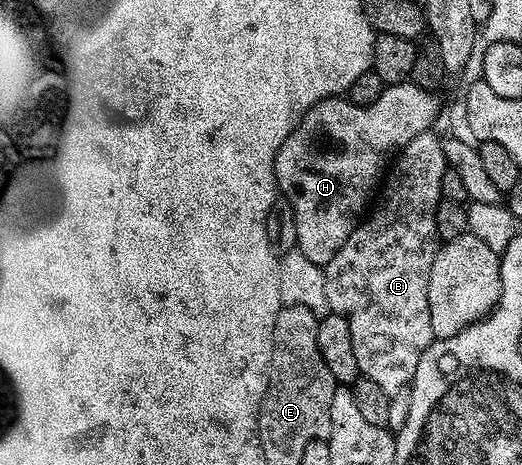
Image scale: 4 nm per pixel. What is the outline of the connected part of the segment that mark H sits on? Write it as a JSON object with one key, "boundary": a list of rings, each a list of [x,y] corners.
{"boundary":[[[412,80],[386,85],[383,96],[379,96],[375,104],[366,106],[357,106],[341,96],[326,96],[304,114],[293,134],[283,140],[273,167],[280,193],[289,197],[288,205],[295,216],[296,249],[301,250],[308,260],[323,268],[333,259],[335,252],[339,252],[347,236],[351,236],[351,232],[366,213],[370,205],[369,197],[372,196],[373,189],[374,194],[378,189],[390,159],[407,144],[411,144],[415,136],[434,129],[433,121],[441,110],[441,102],[437,97],[434,91],[419,88]]]}

